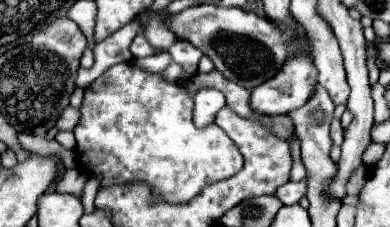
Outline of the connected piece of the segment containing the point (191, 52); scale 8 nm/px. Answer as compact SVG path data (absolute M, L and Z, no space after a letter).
M177 42L167 52L171 54L171 60L177 62L189 78L197 74L197 64L199 64L199 58L203 56L203 52L199 52L199 48L195 48L191 42Z

